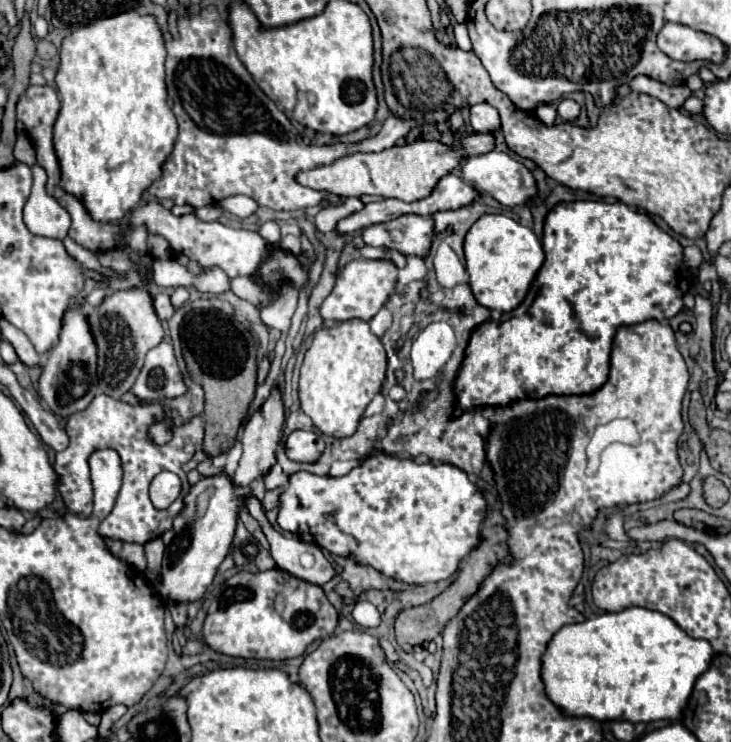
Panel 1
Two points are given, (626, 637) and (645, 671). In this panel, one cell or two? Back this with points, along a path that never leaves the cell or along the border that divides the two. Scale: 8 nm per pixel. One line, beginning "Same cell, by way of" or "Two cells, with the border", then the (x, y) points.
Same cell, by way of (641, 662)

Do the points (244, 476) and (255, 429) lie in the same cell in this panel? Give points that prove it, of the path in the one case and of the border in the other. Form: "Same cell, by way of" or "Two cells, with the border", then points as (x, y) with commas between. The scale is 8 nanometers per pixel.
Same cell, by way of (253, 453)

